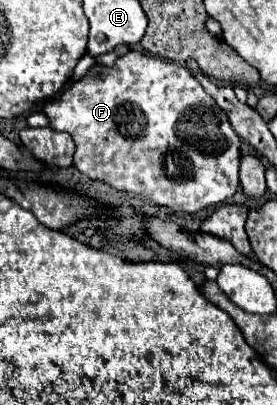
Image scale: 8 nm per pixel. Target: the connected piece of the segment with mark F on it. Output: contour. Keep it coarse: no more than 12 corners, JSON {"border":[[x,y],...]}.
{"border":[[128,51],[46,101],[74,167],[198,213],[240,137],[180,63]]}

